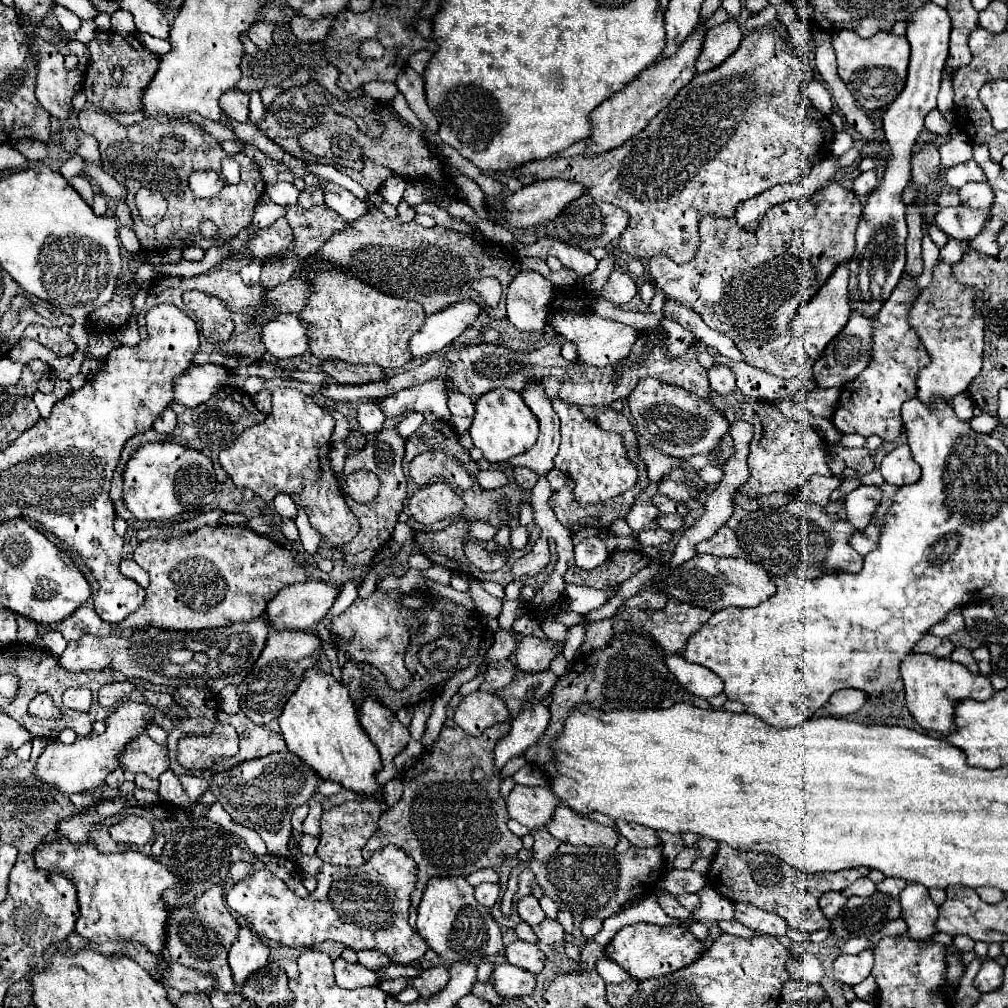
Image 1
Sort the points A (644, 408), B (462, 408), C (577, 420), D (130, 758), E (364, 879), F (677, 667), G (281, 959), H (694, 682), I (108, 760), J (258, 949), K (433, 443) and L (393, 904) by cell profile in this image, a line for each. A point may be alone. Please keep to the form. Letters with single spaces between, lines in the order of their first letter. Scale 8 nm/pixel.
A
B
C
D
E L
F H
G
I
J
K

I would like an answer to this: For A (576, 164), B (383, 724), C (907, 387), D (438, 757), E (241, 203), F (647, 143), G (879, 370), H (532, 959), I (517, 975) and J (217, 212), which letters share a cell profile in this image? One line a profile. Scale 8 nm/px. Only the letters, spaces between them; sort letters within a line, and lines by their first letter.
A F
B
C G
D
E J
H
I

